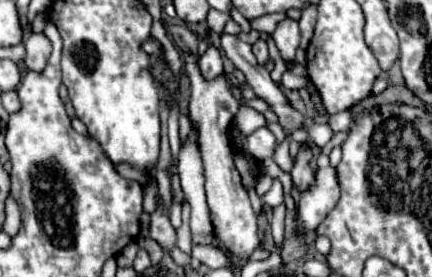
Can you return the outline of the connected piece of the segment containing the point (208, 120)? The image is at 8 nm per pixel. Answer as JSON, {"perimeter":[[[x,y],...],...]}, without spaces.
{"perimeter":[[[184,53],[184,63],[186,63],[186,75],[190,77],[190,83],[192,83],[188,111],[190,111],[190,119],[196,121],[196,125],[200,125],[200,151],[202,151],[202,161],[204,161],[206,195],[208,195],[208,207],[212,213],[216,237],[220,237],[220,241],[224,241],[224,245],[228,245],[228,249],[232,249],[232,255],[236,259],[242,259],[242,257],[248,257],[258,247],[260,237],[256,233],[256,213],[250,205],[250,199],[242,185],[240,173],[234,165],[234,153],[232,153],[232,145],[230,145],[226,131],[242,104],[246,104],[260,113],[268,110],[269,105],[260,98],[238,101],[228,91],[224,77],[218,77],[216,81],[204,81],[204,77],[200,77],[196,55]]]}

